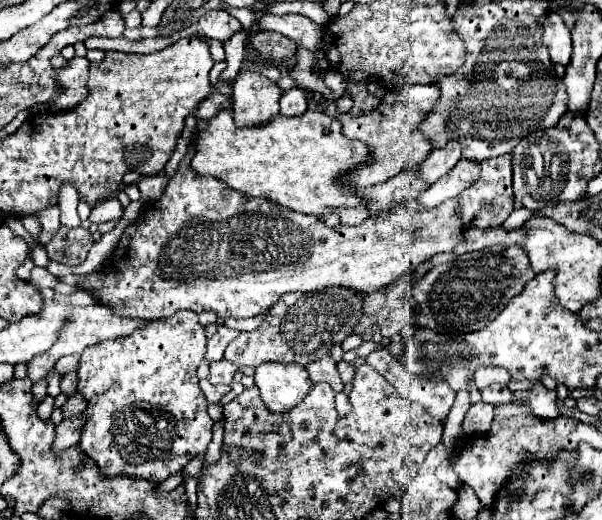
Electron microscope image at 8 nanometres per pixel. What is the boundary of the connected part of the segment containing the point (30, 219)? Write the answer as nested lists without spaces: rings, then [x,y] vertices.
[[[25,215],[25,217],[21,217],[21,223],[23,223],[23,227],[31,233],[33,239],[39,237],[39,233],[41,233],[41,225],[39,225],[39,221],[35,219],[35,215]]]

